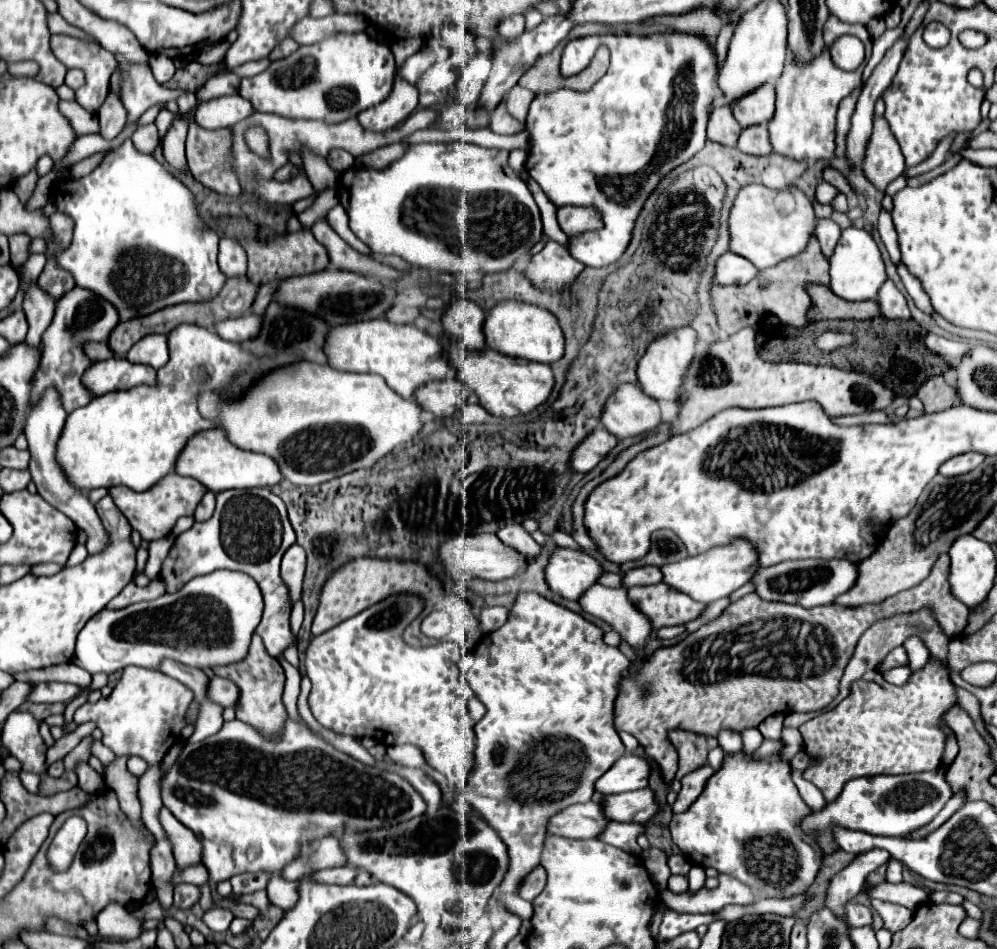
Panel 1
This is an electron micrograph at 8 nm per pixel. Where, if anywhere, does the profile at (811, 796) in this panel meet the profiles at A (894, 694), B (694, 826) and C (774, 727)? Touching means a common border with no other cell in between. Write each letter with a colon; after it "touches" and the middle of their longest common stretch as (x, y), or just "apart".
A: touches (815, 786)
B: touches (795, 785)
C: apart

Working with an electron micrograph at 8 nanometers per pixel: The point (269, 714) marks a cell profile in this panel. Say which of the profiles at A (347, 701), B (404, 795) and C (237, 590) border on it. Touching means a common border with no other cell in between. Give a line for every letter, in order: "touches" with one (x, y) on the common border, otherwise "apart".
A: apart
B: touches (260, 733)
C: touches (238, 661)

